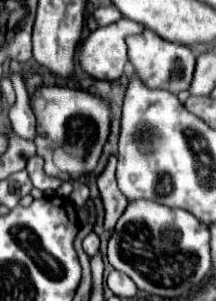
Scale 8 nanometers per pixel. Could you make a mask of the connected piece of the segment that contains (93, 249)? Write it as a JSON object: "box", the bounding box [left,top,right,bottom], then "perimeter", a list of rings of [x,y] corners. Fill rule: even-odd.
{"box":[83,233,99,257],"perimeter":[[[89,233],[89,235],[83,239],[83,249],[85,249],[85,253],[87,253],[89,257],[93,257],[93,255],[99,253],[99,237],[97,237],[97,233]]]}

